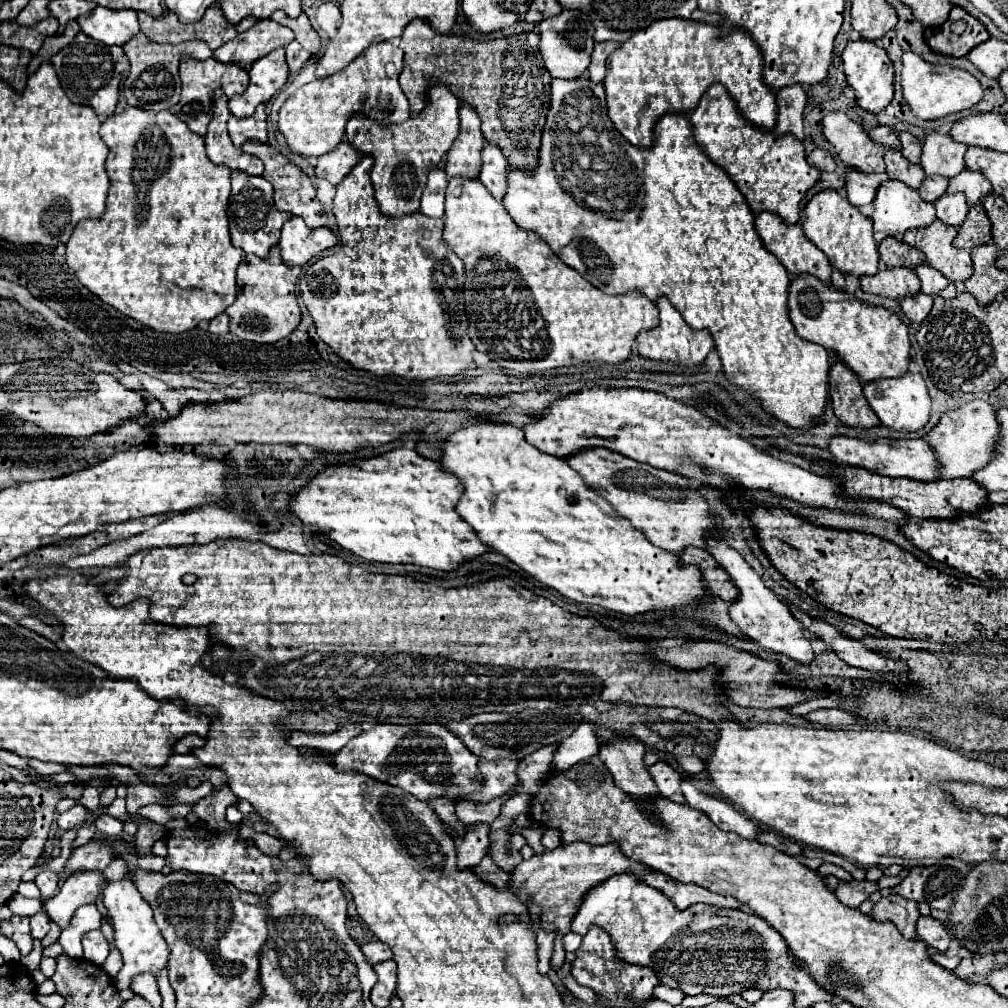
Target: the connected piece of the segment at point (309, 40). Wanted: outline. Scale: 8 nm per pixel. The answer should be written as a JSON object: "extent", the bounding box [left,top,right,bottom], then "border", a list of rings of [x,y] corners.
{"extent":[270,10,320,56],"border":[[[276,10],[270,18],[274,22],[280,22],[282,26],[288,26],[296,34],[296,40],[300,42],[300,46],[304,50],[308,50],[312,56],[316,56],[320,52],[320,38],[318,38],[316,30],[312,28],[310,20],[306,18],[306,14],[300,14],[298,18],[288,18],[282,10]]]}

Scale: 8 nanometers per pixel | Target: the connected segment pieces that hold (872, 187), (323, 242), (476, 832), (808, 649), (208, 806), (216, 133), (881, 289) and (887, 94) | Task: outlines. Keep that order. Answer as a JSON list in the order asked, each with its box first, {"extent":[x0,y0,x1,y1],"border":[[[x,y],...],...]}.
[{"extent":[846,170,888,206],"border":[[[846,170],[846,196],[854,206],[872,204],[876,198],[876,190],[882,182],[888,180],[888,174],[854,174],[856,170]]]},{"extent":[280,216,336,266],"border":[[[292,216],[282,226],[280,250],[282,262],[286,266],[304,266],[312,262],[318,254],[336,246],[336,236],[330,228],[308,228],[302,218]]]},{"extent":[458,824,488,870],"border":[[[472,824],[466,838],[458,844],[458,870],[476,866],[488,848],[488,824]]]},{"extent":[708,538,816,666],"border":[[[708,538],[708,552],[714,554],[716,562],[720,562],[720,566],[724,566],[724,570],[730,574],[732,582],[740,590],[740,598],[734,604],[730,604],[730,616],[740,626],[740,630],[768,652],[784,654],[804,666],[810,664],[816,656],[816,652],[810,644],[810,636],[804,630],[804,626],[796,618],[792,618],[792,612],[788,610],[786,602],[782,602],[770,588],[766,588],[762,578],[726,542],[716,542],[716,538]]]},{"extent":[194,786,240,830],"border":[[[222,786],[222,788],[216,788],[204,800],[200,800],[194,806],[194,812],[198,814],[200,820],[204,820],[208,824],[210,830],[228,830],[236,824],[230,824],[226,821],[226,808],[234,806],[238,802],[240,800],[232,794],[232,790],[228,786]]]},{"extent":[206,96,264,176],"border":[[[220,96],[214,102],[214,116],[212,116],[212,122],[210,122],[208,134],[206,134],[208,158],[214,164],[228,166],[230,170],[240,170],[250,176],[260,176],[264,170],[262,162],[256,156],[250,156],[250,154],[242,152],[240,148],[236,148],[232,144],[232,140],[228,138],[228,130],[226,130],[228,118],[230,118],[228,98]]]},{"extent":[862,270,920,300],"border":[[[880,270],[874,276],[862,278],[862,290],[892,300],[902,300],[920,292],[920,280],[914,270]]]},{"extent":[842,42,894,114],"border":[[[848,42],[844,54],[842,54],[842,66],[844,66],[844,74],[846,74],[846,82],[848,86],[852,86],[854,94],[856,94],[856,102],[860,108],[868,110],[870,114],[880,114],[894,98],[894,68],[892,62],[886,54],[886,50],[878,48],[872,42]]]}]

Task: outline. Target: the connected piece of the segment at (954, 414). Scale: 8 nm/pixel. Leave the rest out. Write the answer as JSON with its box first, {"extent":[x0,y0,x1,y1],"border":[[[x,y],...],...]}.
{"extent":[924,400,1000,478],"border":[[[972,400],[958,410],[946,412],[938,426],[924,438],[928,444],[938,450],[940,474],[944,478],[970,478],[982,470],[996,454],[1000,442],[1000,424],[996,420],[996,408],[984,400]]]}

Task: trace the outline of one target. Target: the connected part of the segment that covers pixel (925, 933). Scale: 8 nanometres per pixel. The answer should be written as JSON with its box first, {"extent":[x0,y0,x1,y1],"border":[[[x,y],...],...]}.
{"extent":[916,916,950,952],"border":[[[920,916],[916,922],[916,932],[918,938],[928,946],[928,948],[936,948],[938,952],[946,952],[948,944],[950,944],[950,934],[946,930],[946,926],[938,920],[934,920],[932,916]]]}

